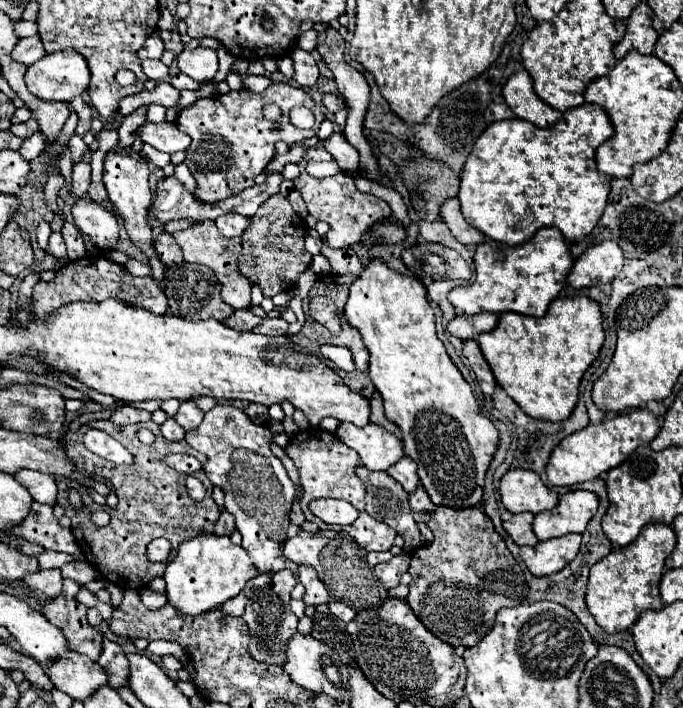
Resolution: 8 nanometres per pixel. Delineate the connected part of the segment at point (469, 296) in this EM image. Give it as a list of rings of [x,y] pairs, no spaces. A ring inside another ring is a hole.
[[[538,229],[532,239],[518,247],[508,247],[492,239],[480,243],[474,253],[476,281],[458,285],[448,293],[448,301],[456,307],[458,313],[476,315],[476,313],[506,313],[514,311],[520,315],[542,317],[560,293],[566,283],[570,265],[574,263],[564,237],[552,229]]]

